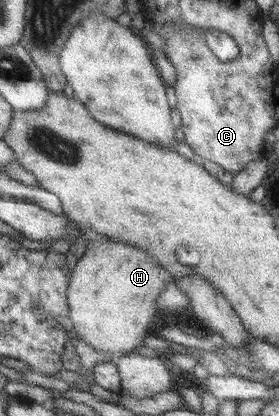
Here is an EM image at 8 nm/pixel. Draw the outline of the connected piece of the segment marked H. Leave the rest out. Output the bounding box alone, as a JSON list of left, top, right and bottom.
[70,234,173,360]

